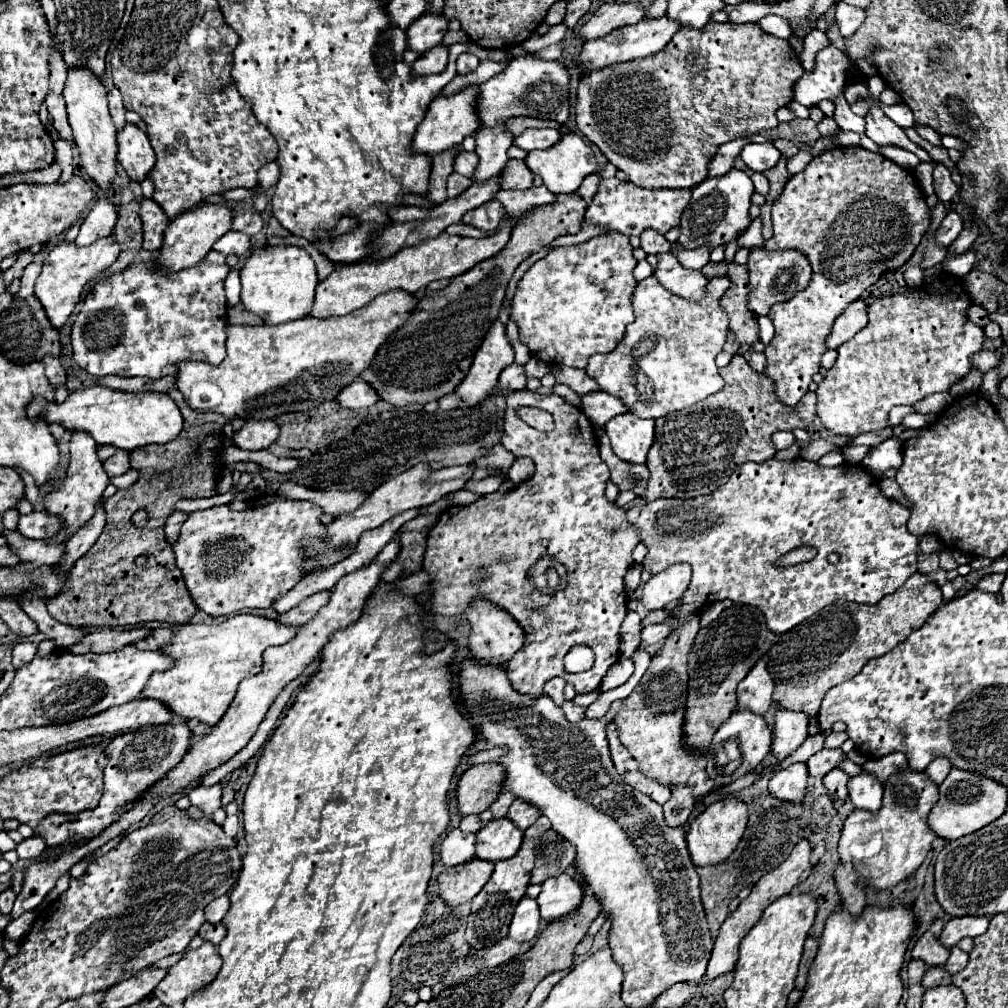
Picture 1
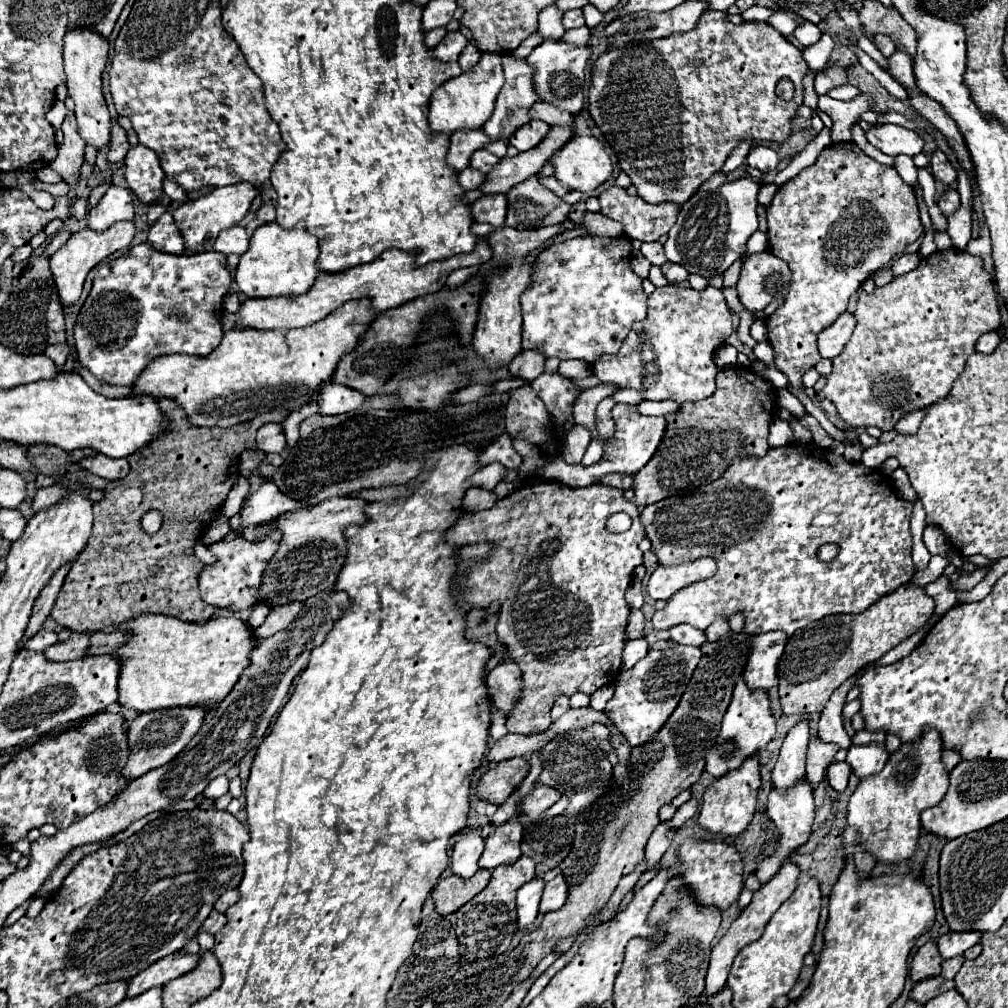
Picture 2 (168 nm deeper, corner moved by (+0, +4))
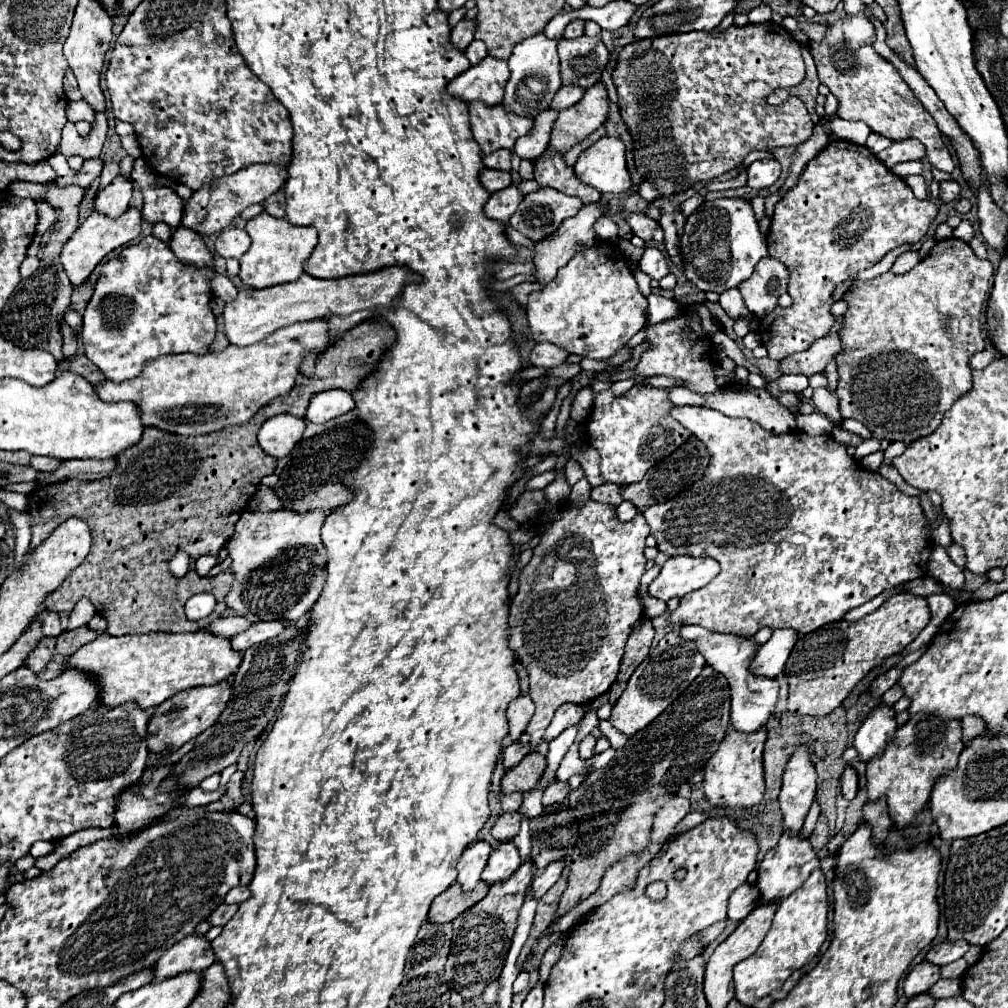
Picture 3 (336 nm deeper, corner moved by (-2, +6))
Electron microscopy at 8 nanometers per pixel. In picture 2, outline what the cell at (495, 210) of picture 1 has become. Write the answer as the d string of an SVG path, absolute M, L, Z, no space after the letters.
M505 194L481 196L471 204L471 216L475 222L487 222L491 226L503 226L507 214Z

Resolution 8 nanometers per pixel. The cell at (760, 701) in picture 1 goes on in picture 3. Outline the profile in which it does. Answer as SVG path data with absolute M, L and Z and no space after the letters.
M775 630L773 636L759 646L757 656L751 662L751 674L775 678L783 672L785 662L797 642L797 630Z

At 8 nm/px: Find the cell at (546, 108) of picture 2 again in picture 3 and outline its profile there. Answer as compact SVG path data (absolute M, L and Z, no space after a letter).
M565 84L565 86L555 94L555 98L553 98L553 102L551 102L551 108L553 108L553 110L565 110L565 108L577 104L583 94L585 94L585 90L579 88L577 84Z

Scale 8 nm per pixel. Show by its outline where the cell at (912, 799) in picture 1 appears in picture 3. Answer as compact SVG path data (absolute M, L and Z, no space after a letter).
M935 714L911 716L903 726L897 728L891 742L885 746L883 754L867 762L869 800L877 800L879 794L887 796L891 820L899 828L903 828L927 804L939 774L943 770L951 770L957 766L961 750L961 720L943 720Z

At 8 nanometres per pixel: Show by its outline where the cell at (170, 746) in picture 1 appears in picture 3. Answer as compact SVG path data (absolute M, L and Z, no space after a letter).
M233 676L225 678L223 682L213 684L213 686L183 690L183 692L175 694L173 698L165 700L163 704L159 704L151 718L151 730L149 730L151 736L147 740L149 750L151 752L175 750L175 748L187 744L189 740L193 740L195 736L199 736L201 732L205 732L209 726L213 726L233 698L233 682L231 680L233 680Z

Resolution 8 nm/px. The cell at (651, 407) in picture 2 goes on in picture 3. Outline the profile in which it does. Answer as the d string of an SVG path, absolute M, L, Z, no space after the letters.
M675 406L673 408L673 418L681 422L689 432L693 432L709 450L709 466L703 474L701 480L697 480L693 486L689 486L683 494L677 498L651 506L643 516L651 528L651 536L657 540L657 548L667 554L667 556L679 556L679 554L689 554L689 556L709 556L721 564L721 572L717 574L715 580L711 580L705 588L687 594L681 598L681 604L677 610L673 610L671 624L681 626L681 624L699 624L707 630L713 632L733 632L733 634L745 634L753 636L765 626L771 628L793 628L797 632L811 632L817 630L823 624L837 622L845 616L855 606L861 606L875 598L877 594L891 590L899 584L911 582L915 578L925 576L929 556L933 550L933 542L927 538L925 532L925 522L923 522L923 510L919 504L919 498L905 496L895 484L891 484L887 478L883 478L879 472L869 472L861 464L855 464L855 460L845 452L845 446L835 442L831 434L821 434L821 436L809 436L801 430L787 432L787 434L773 434L761 428L757 422L751 422L749 418L729 418L723 414L717 414L717 410L709 408L691 408L691 406Z

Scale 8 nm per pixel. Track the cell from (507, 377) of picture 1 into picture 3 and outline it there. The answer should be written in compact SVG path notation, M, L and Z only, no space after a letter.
M541 342L531 352L531 362L533 362L533 366L539 366L539 368L559 366L559 364L567 362L567 358L569 358L569 352L551 342Z

